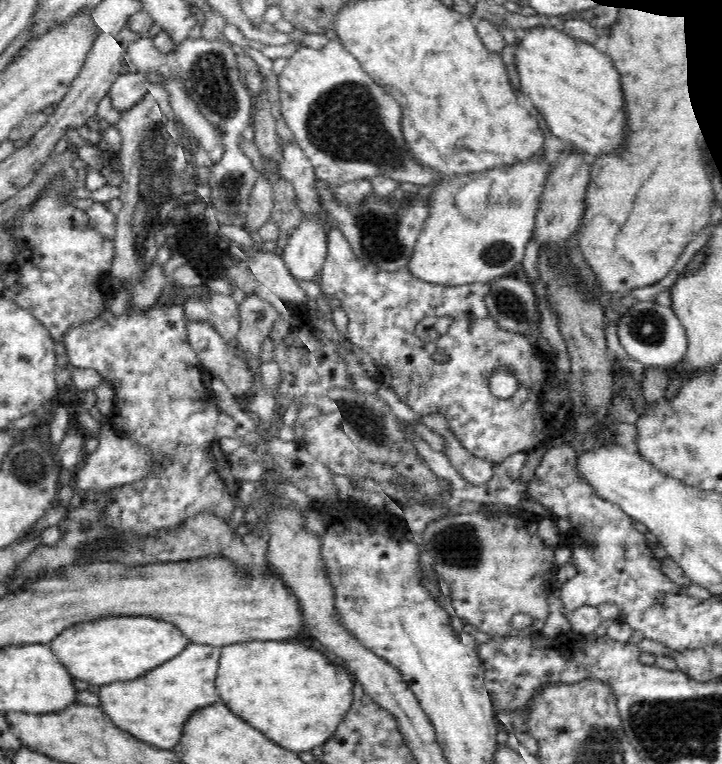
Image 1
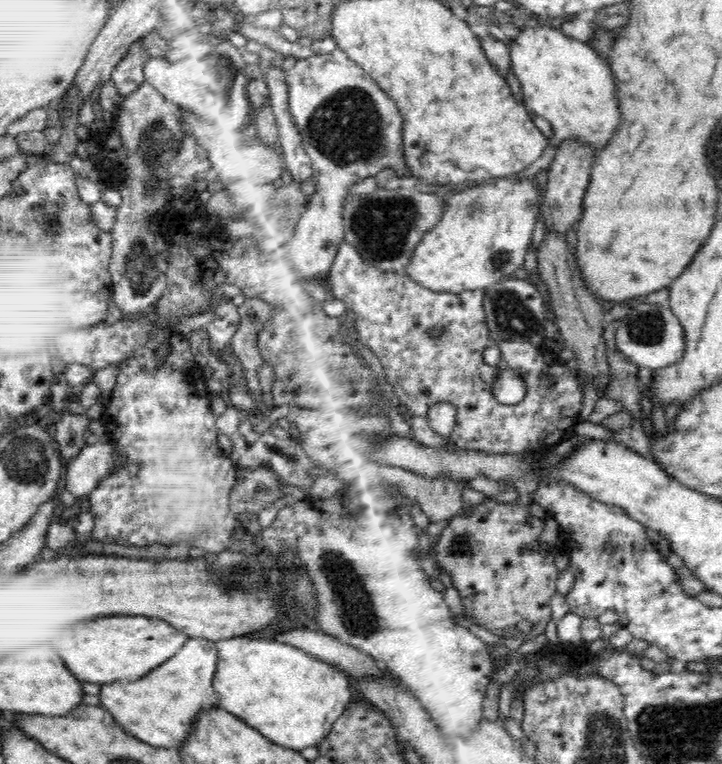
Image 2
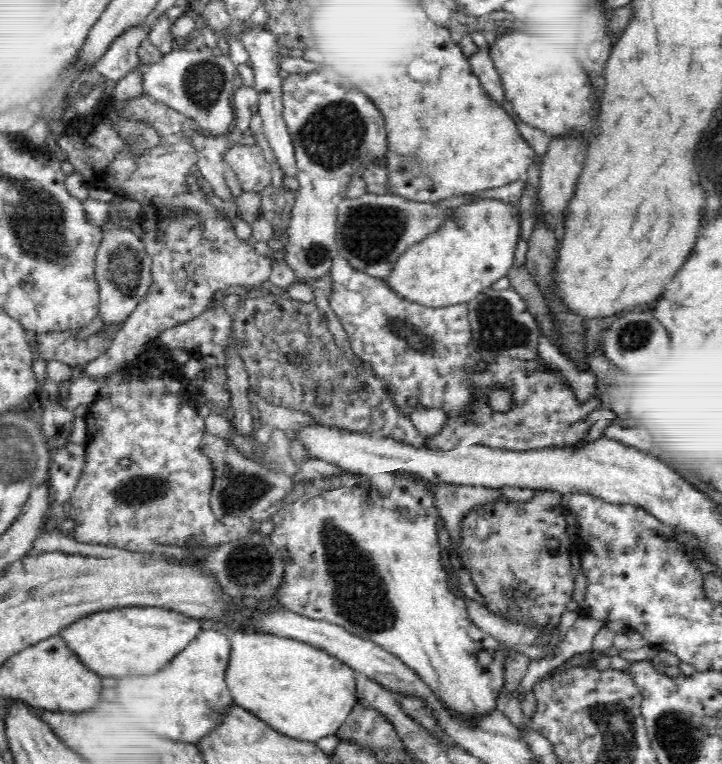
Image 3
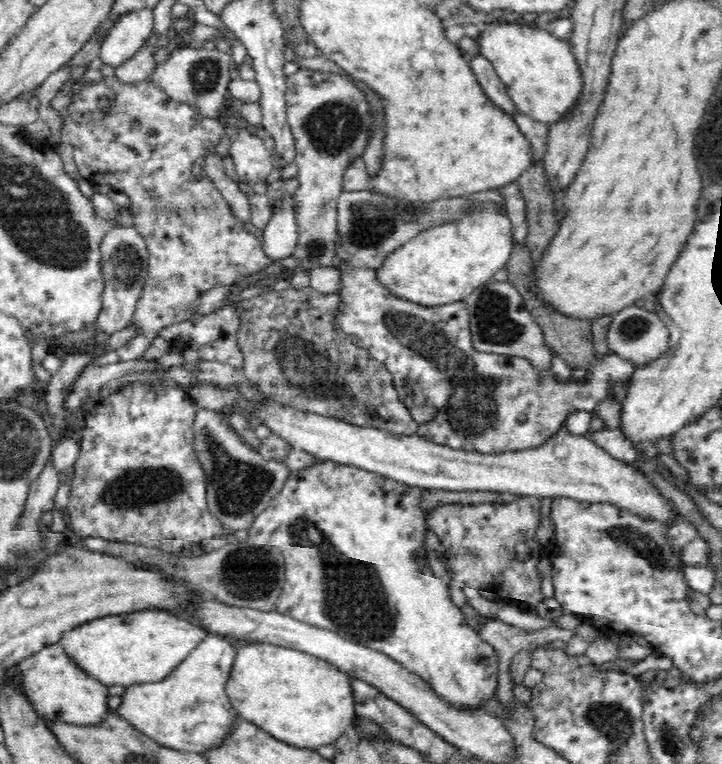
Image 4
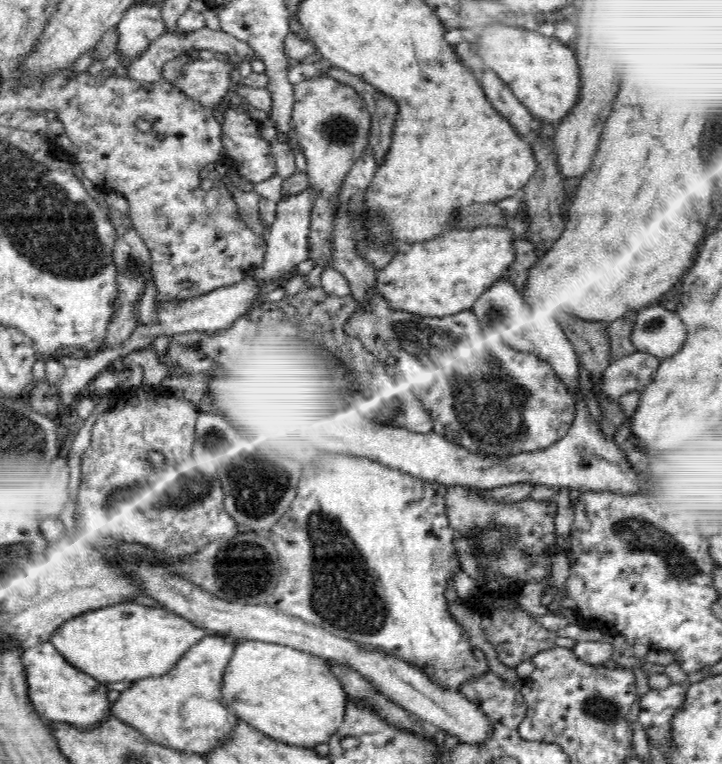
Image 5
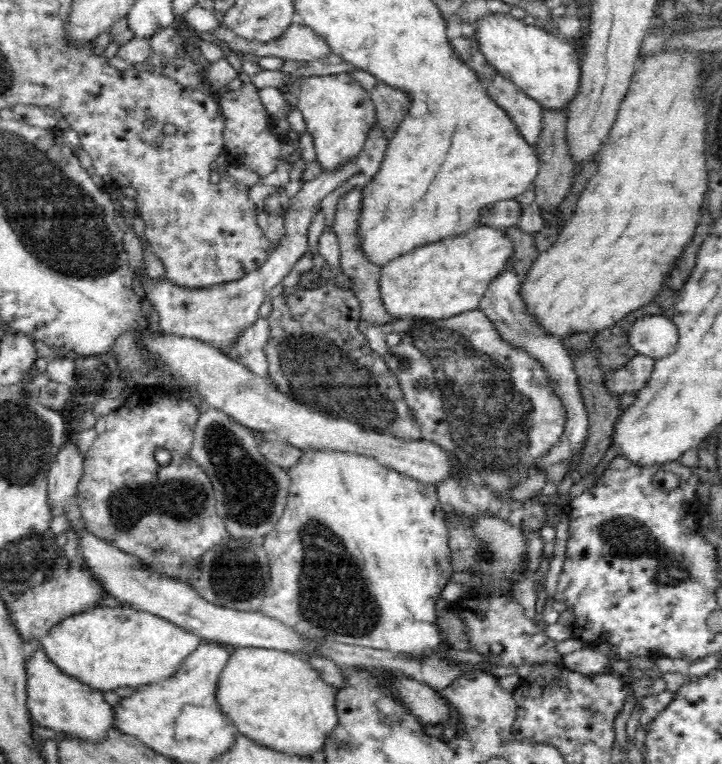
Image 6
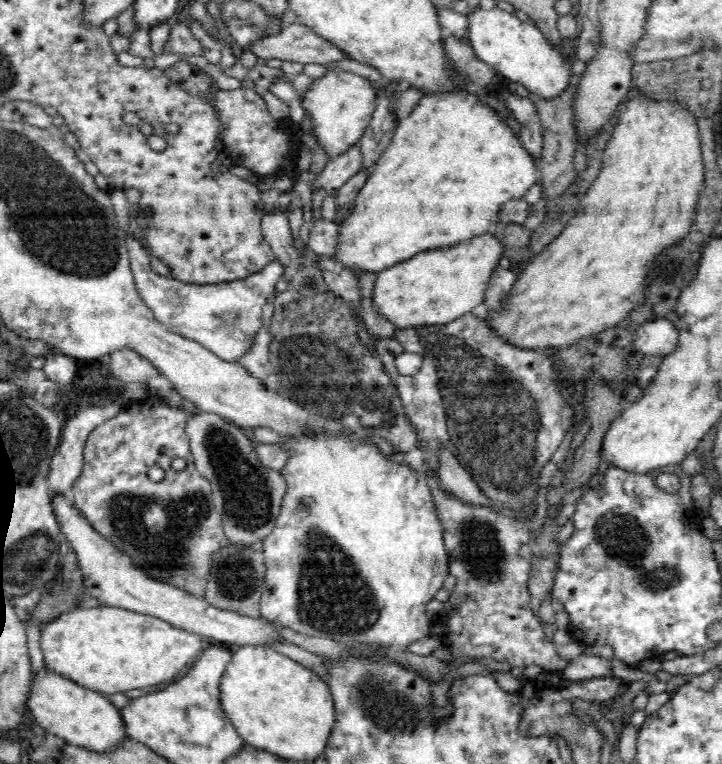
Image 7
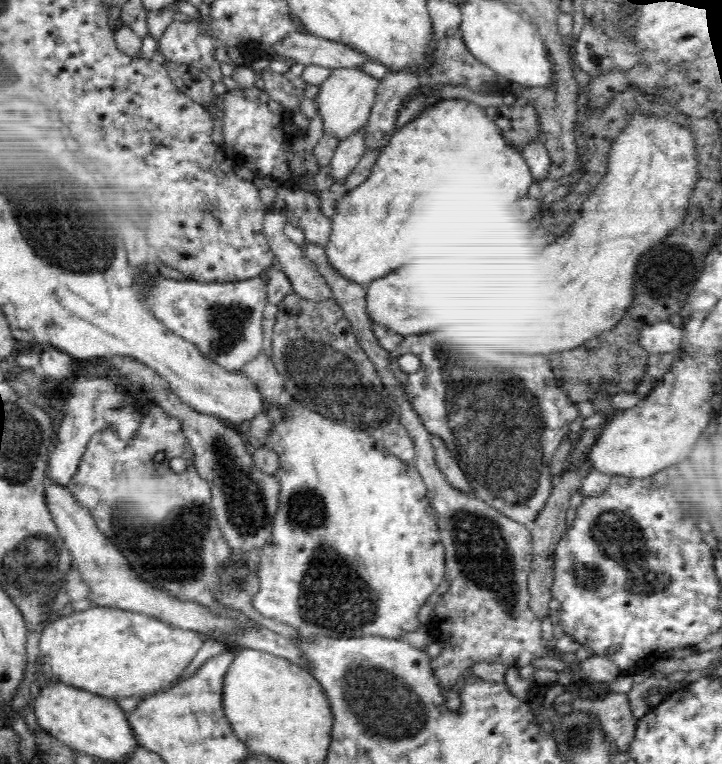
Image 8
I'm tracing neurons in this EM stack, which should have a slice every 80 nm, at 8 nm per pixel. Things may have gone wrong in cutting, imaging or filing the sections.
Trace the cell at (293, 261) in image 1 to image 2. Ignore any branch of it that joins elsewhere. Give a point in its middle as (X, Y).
(352, 129)

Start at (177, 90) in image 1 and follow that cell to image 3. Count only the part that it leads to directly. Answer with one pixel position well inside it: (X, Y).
(211, 162)

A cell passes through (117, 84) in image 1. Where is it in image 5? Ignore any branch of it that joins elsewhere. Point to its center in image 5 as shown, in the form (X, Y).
(142, 24)

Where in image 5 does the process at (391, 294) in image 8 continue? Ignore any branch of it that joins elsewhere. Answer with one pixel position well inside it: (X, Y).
(445, 275)

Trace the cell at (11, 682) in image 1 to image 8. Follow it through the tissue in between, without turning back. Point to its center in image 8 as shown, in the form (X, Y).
(88, 723)

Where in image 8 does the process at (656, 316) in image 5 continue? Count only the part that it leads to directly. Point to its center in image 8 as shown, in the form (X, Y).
(663, 337)

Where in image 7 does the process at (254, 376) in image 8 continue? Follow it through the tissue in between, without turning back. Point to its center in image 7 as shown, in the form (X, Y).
(257, 362)

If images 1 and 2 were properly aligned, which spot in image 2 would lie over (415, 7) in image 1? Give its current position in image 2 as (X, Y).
(418, 11)

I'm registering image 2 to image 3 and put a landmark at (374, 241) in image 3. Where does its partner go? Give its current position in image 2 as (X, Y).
(385, 231)

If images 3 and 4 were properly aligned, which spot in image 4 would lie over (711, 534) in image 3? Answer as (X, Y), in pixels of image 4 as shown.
(685, 536)

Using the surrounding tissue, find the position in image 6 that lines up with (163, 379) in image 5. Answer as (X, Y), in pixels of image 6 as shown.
(170, 375)

